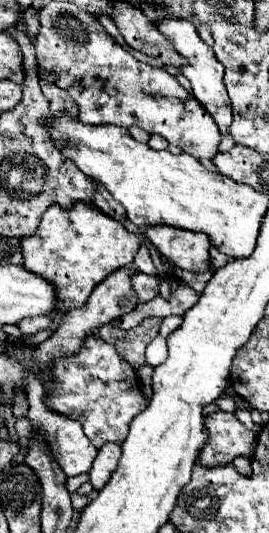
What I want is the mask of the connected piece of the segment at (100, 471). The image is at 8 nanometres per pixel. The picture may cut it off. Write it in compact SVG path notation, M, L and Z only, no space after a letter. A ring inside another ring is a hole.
M104 444L104 448L98 450L98 456L92 464L92 470L88 472L90 474L90 484L94 486L94 490L102 490L104 484L110 480L112 472L118 466L120 454L122 454L120 446L116 446L116 444Z

